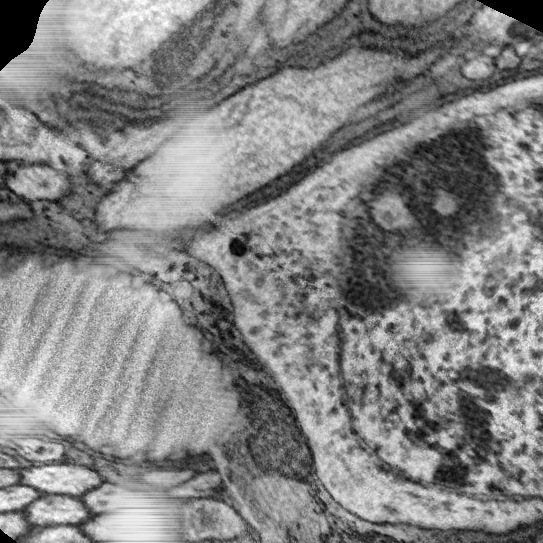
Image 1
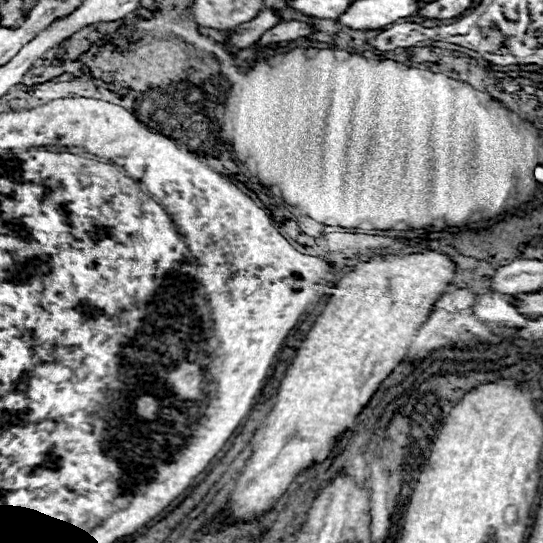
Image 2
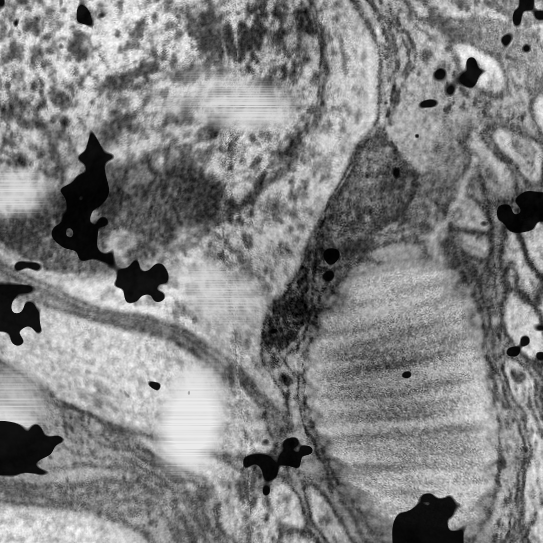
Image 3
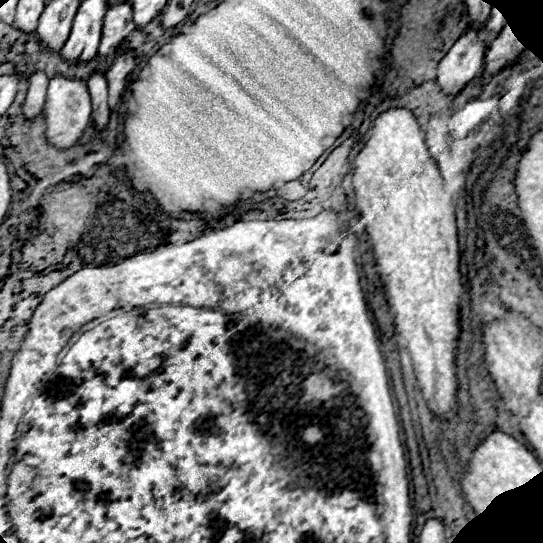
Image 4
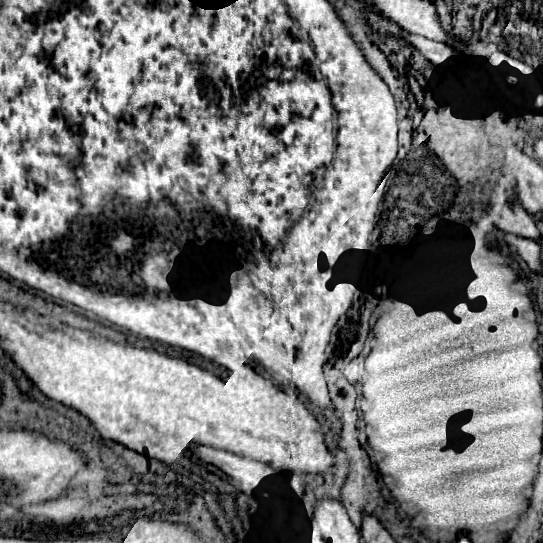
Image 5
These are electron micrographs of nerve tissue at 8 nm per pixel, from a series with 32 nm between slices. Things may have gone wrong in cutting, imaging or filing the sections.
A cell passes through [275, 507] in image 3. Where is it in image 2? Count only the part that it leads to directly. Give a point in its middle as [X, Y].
[523, 275]

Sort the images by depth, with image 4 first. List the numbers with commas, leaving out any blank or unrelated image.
4, 2, 1, 5, 3

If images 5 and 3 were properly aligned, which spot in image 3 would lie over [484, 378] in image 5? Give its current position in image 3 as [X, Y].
[433, 385]

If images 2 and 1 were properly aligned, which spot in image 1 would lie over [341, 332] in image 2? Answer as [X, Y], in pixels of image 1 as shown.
[228, 173]

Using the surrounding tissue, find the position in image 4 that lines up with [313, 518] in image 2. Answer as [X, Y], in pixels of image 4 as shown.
[505, 380]

